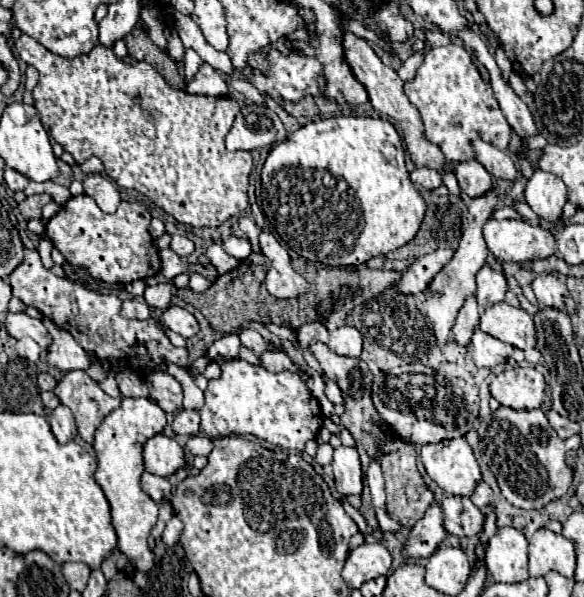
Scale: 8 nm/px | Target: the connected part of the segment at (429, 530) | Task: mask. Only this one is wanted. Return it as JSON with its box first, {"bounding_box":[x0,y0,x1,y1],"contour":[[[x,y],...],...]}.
{"bounding_box":[406,503,446,557],"contour":[[[432,503],[424,517],[412,527],[408,541],[406,541],[406,555],[408,557],[430,557],[438,545],[446,537],[446,529],[442,523],[442,511],[438,503]]]}

